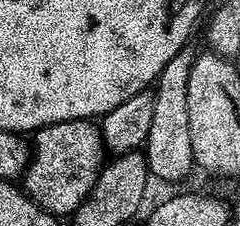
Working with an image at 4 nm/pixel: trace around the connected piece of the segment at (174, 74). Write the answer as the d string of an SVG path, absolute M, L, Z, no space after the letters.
M189 41L173 57L156 79L153 89L154 105L152 124L149 127L149 137L143 146L147 159L148 174L167 183L177 183L194 170L194 157L189 128L188 83L189 73L199 48Z

